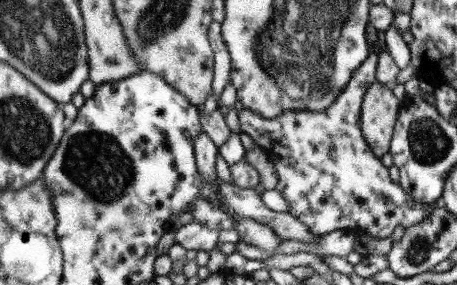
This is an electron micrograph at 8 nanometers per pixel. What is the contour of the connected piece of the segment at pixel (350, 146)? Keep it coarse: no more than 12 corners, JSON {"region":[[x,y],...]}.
{"region":[[377,54],[324,110],[237,113],[312,234],[422,222],[359,127]]}

